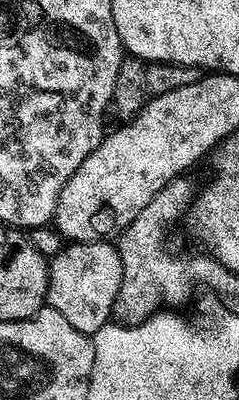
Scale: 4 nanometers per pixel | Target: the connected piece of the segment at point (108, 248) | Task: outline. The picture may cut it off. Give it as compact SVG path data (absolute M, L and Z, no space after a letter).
M74 241L66 244L49 261L48 308L59 311L75 331L90 335L98 333L104 325L110 324L114 316L113 304L119 295L119 283L123 283L123 263L119 263L119 251L116 244L104 241Z

